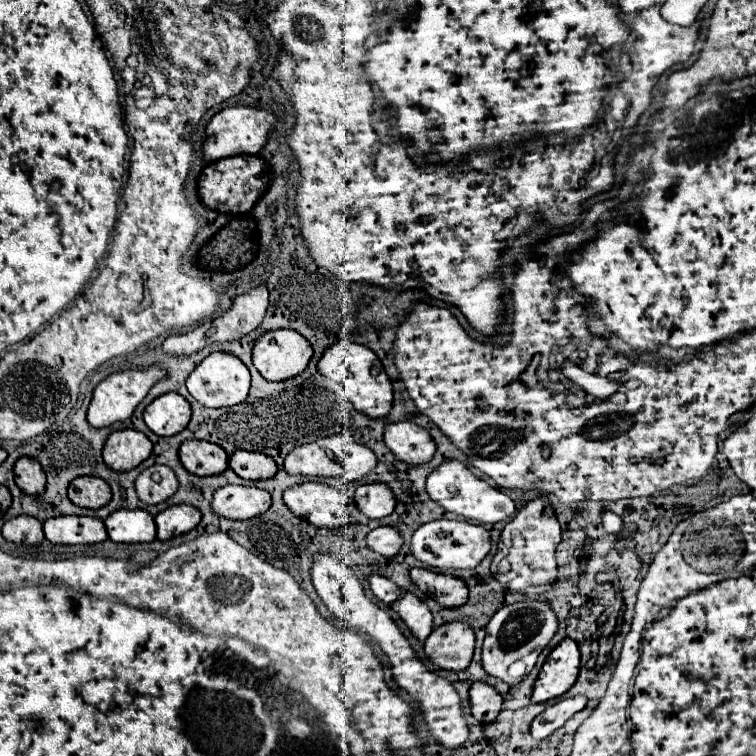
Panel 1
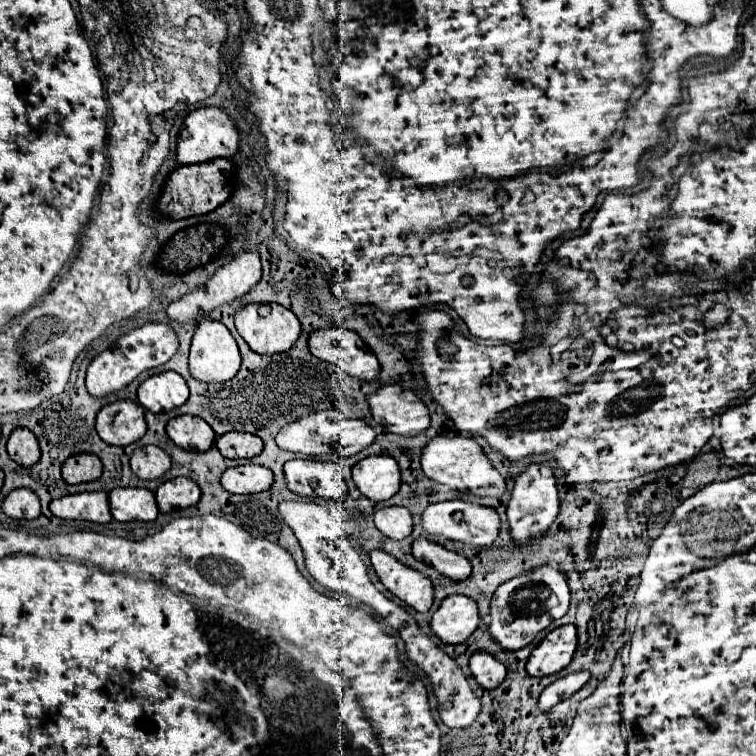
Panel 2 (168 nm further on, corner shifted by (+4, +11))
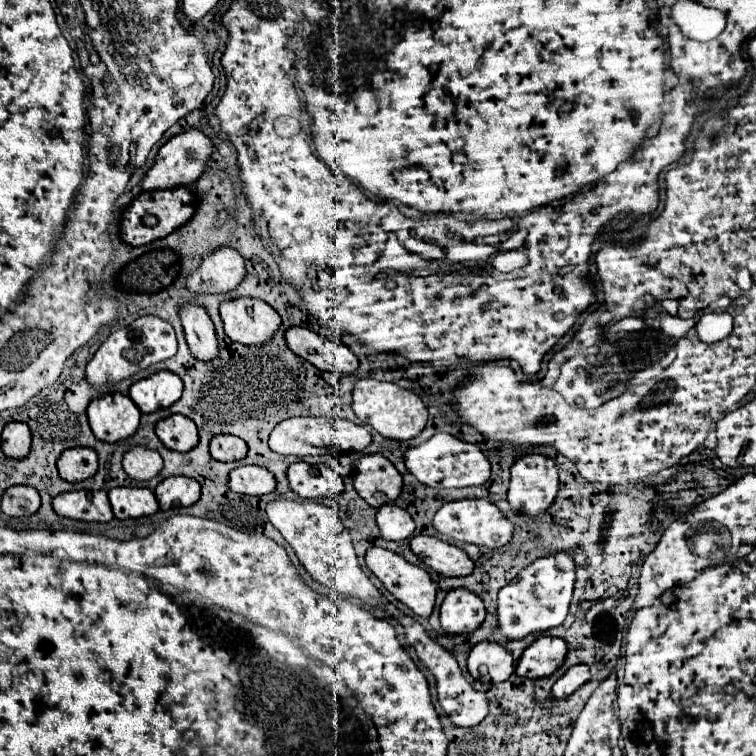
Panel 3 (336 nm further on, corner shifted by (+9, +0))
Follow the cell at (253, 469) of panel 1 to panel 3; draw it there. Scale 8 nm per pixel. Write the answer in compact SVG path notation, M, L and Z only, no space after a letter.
M217 434L209 442L209 452L219 462L233 462L247 456L247 444L231 434Z

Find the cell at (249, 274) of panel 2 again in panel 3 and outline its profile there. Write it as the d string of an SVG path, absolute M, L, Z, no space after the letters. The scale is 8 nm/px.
M219 246L203 256L199 266L187 276L187 286L193 292L229 292L245 276L245 260L235 248Z

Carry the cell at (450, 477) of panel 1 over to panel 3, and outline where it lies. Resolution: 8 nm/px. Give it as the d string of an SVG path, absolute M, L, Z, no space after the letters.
M439 432L425 440L423 444L409 448L403 456L407 470L425 486L431 488L463 488L463 486L483 486L489 480L489 460L475 444L467 444L451 434Z

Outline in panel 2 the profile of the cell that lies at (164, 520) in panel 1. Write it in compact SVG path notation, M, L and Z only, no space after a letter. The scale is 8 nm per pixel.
M186 477L170 479L162 483L156 491L156 503L160 513L194 507L198 501L200 501L200 489L194 481L188 481Z

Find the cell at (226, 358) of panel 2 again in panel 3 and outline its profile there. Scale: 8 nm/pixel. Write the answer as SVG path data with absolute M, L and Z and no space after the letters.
M187 302L179 306L179 318L187 336L187 344L195 358L211 360L219 354L217 336L207 310L197 302Z

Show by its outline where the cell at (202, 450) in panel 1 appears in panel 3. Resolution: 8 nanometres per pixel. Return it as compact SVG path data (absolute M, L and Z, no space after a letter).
M171 414L159 420L155 424L155 432L167 448L177 450L177 452L189 452L199 442L197 426L193 424L191 418L181 416L181 414Z

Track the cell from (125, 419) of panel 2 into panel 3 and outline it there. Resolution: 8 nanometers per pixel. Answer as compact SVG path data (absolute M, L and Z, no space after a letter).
M121 392L93 398L87 408L93 434L103 442L115 442L131 436L139 426L139 408Z

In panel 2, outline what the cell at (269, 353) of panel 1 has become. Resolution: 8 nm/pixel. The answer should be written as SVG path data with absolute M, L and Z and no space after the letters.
M268 303L268 305L246 305L242 307L240 313L236 313L236 329L242 335L242 339L248 343L248 347L258 353L258 355L276 355L276 353L286 353L290 351L300 333L302 333L302 325L298 321L298 317L288 311L282 305L276 303Z

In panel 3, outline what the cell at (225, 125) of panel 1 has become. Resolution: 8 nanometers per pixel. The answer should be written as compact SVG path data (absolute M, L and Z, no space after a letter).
M195 128L173 136L171 140L167 140L159 148L159 154L155 158L155 164L143 176L139 188L151 192L151 190L167 190L167 188L177 188L177 186L191 186L201 176L201 172L205 170L207 160L211 156L211 150L213 150L211 140L203 132L199 132Z

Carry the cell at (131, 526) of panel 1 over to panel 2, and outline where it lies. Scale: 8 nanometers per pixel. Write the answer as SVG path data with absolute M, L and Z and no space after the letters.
M114 489L110 495L110 513L116 521L156 521L158 505L154 501L154 493L148 489Z

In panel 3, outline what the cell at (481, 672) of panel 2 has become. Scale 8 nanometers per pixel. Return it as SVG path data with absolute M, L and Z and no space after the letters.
M479 642L469 652L469 674L485 684L505 682L515 672L515 660L511 652L497 642Z

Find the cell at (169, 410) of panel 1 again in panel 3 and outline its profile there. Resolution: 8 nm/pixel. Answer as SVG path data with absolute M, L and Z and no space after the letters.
M161 370L149 378L137 380L129 388L131 400L141 408L143 414L171 406L175 400L179 400L181 392L181 378L169 370Z

